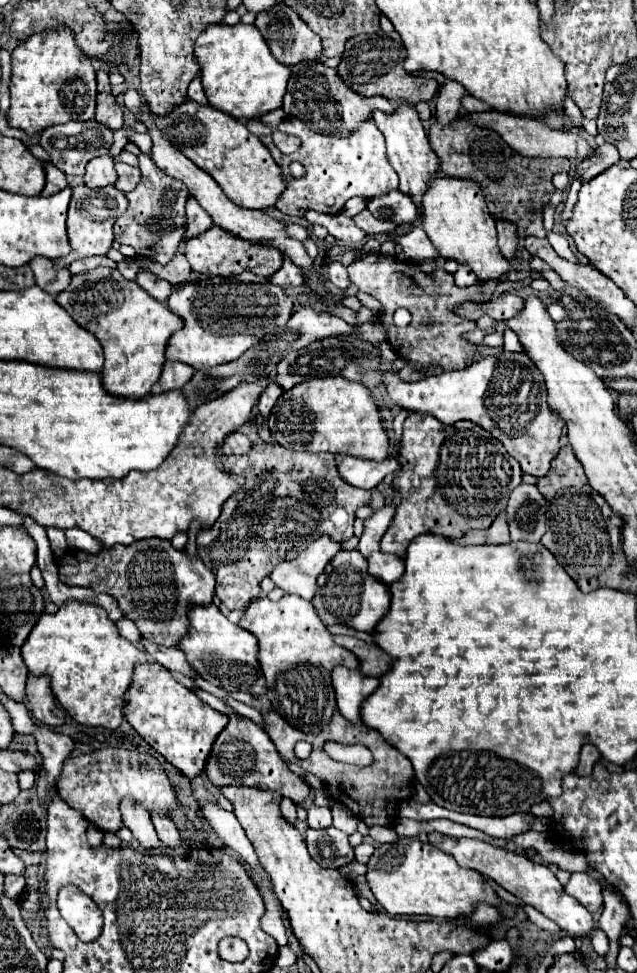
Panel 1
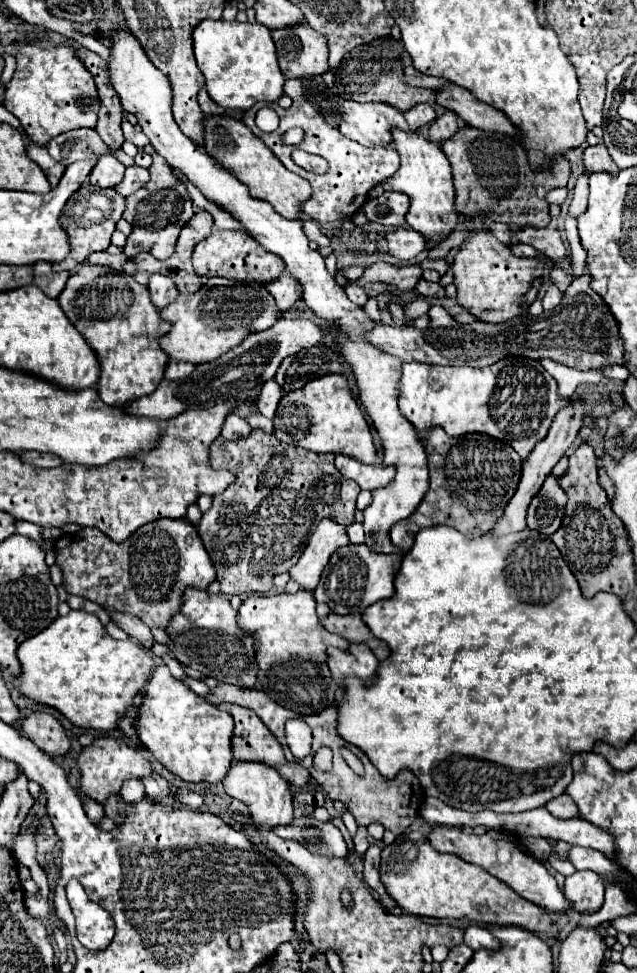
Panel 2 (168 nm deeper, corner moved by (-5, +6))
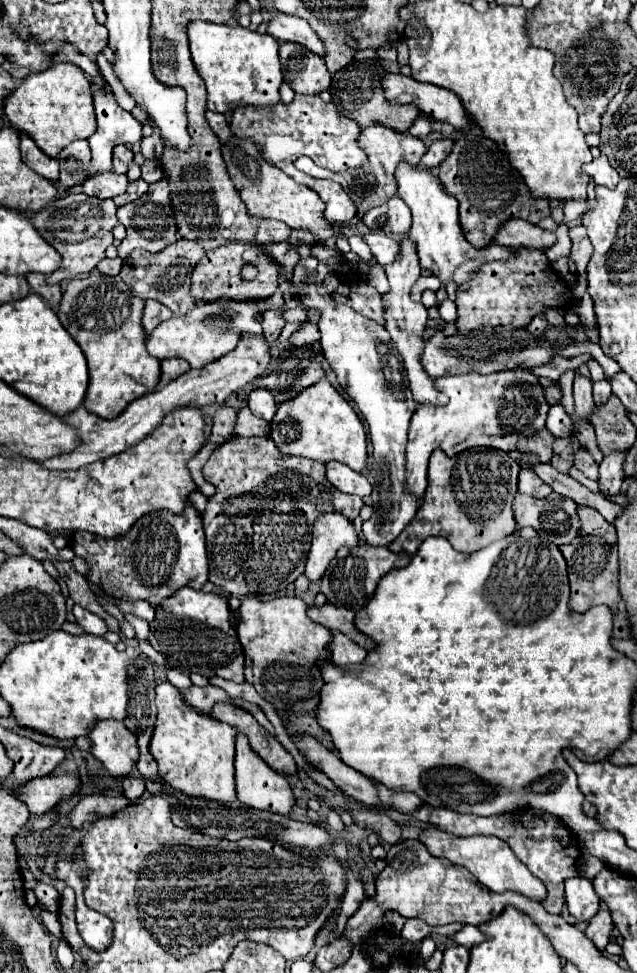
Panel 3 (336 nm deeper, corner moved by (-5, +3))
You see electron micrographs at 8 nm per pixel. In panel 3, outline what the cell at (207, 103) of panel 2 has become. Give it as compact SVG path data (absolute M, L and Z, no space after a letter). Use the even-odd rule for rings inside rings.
M206 110L206 120L208 120L210 128L214 130L214 134L216 134L222 142L226 142L228 138L232 138L232 132L230 132L230 126L228 126L224 114L216 114L216 112Z

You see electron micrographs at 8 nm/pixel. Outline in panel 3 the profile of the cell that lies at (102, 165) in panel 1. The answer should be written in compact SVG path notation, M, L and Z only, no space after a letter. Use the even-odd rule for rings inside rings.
M110 170L110 172L104 172L100 176L86 180L86 184L82 184L82 190L88 196L114 198L114 196L126 192L126 186L128 186L126 174L116 174L114 170Z

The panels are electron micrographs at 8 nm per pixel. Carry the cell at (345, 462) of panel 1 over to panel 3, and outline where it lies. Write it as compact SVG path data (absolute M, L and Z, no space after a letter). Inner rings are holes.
M328 462L326 464L326 476L340 492L356 494L360 498L370 496L370 482L366 480L366 476L360 472L354 472L352 468L348 468L340 462Z

